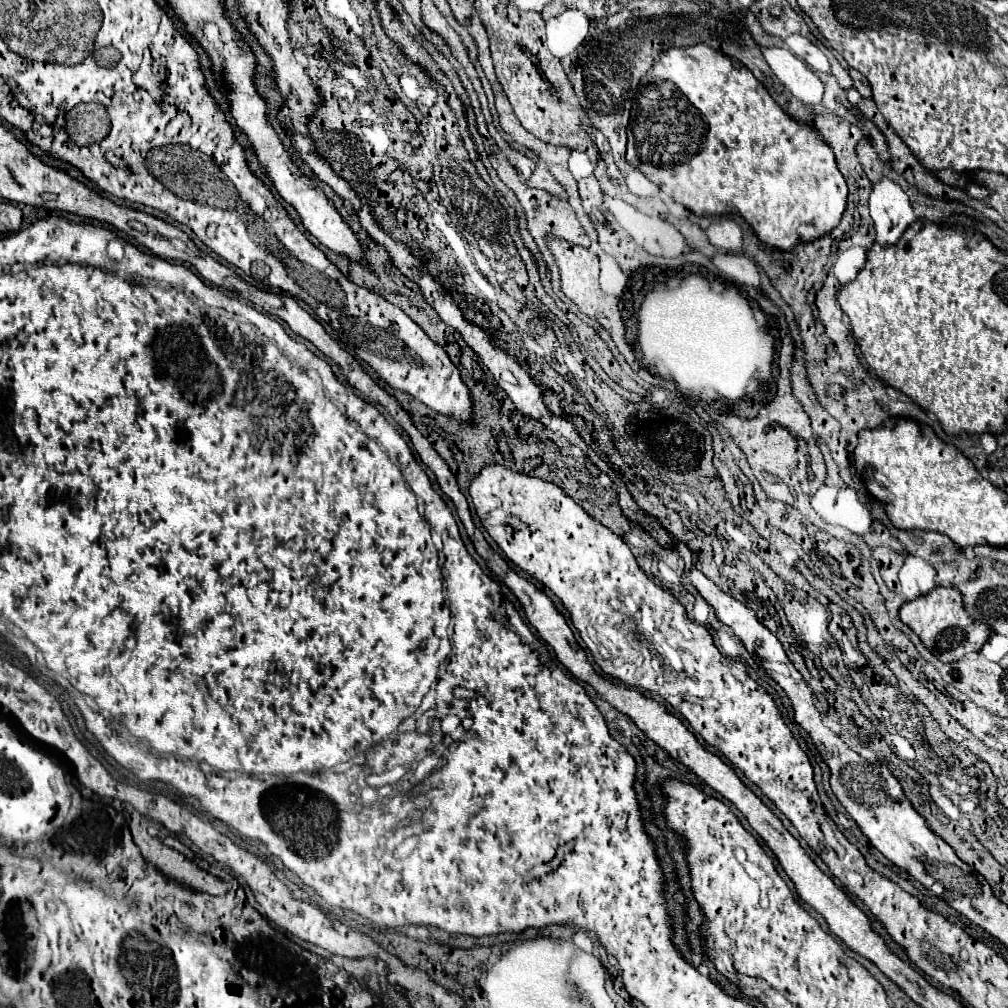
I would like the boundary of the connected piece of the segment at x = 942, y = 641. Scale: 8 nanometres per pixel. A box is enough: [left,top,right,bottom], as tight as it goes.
[900,588,990,662]

